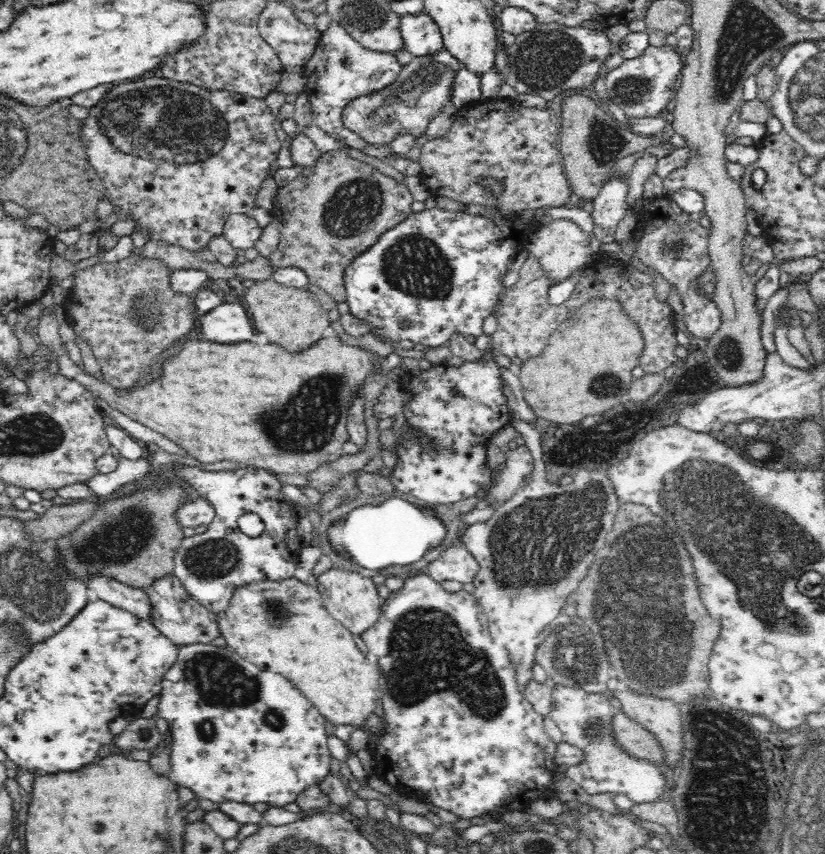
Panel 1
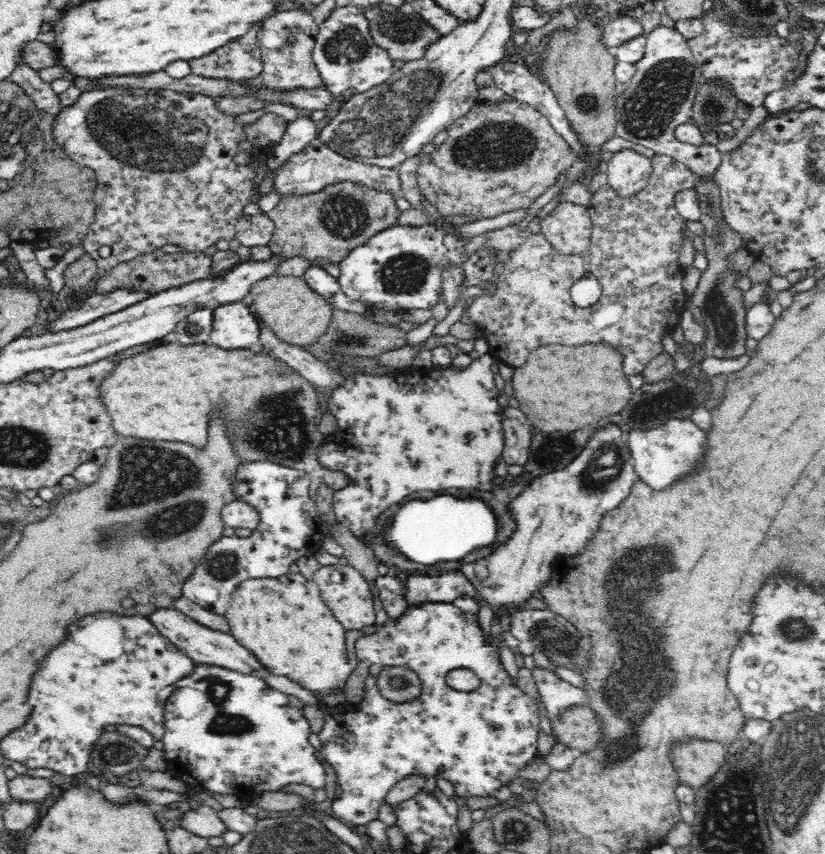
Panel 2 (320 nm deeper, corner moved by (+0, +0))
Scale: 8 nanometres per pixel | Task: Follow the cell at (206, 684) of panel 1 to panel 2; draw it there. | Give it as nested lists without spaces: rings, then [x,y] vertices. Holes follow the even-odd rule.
[[[196,663],[192,671],[184,678],[176,681],[176,690],[168,696],[168,700],[164,702],[164,736],[162,736],[162,744],[164,746],[165,757],[167,758],[169,771],[175,776],[190,776],[194,780],[195,790],[210,790],[214,794],[220,796],[241,796],[241,797],[257,797],[264,792],[278,792],[290,784],[304,784],[311,786],[313,789],[324,788],[326,770],[318,757],[316,758],[317,748],[309,742],[312,735],[312,728],[308,717],[304,715],[303,708],[306,704],[298,697],[280,691],[280,689],[268,686],[266,679],[251,675],[251,673],[242,673],[238,670],[224,668],[224,666],[198,664]]]

